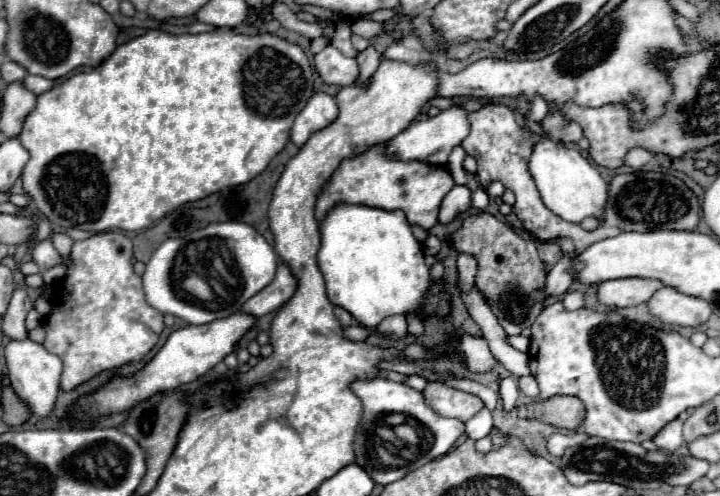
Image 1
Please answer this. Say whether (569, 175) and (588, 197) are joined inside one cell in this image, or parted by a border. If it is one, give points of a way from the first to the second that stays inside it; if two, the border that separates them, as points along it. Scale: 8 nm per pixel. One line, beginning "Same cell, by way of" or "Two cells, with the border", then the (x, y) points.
Same cell, by way of (577, 186)

